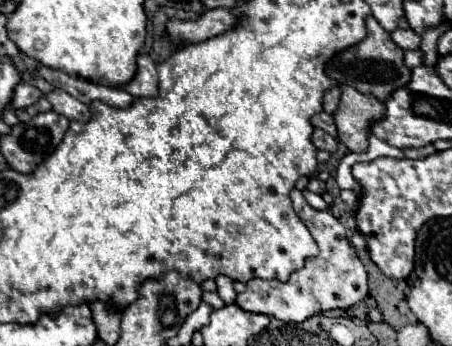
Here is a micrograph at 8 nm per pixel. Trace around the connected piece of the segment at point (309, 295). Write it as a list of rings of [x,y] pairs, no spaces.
[[[292,190],[290,198],[294,202],[298,218],[304,222],[314,242],[318,244],[320,254],[314,258],[306,258],[304,268],[290,274],[286,282],[262,280],[262,278],[248,280],[246,291],[236,296],[234,304],[246,312],[260,312],[284,322],[304,322],[306,318],[322,314],[326,310],[356,306],[368,294],[368,278],[362,262],[358,260],[354,248],[346,238],[344,226],[328,210],[314,210],[304,200],[300,190]]]

